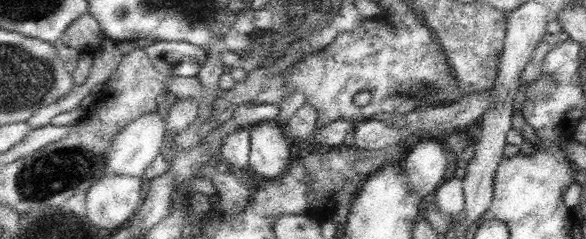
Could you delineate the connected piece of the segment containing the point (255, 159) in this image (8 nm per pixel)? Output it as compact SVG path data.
M278 120L262 121L262 123L256 123L249 129L251 149L248 171L250 173L258 173L268 180L278 178L288 169L291 162L289 155L291 143L284 132L285 130Z

